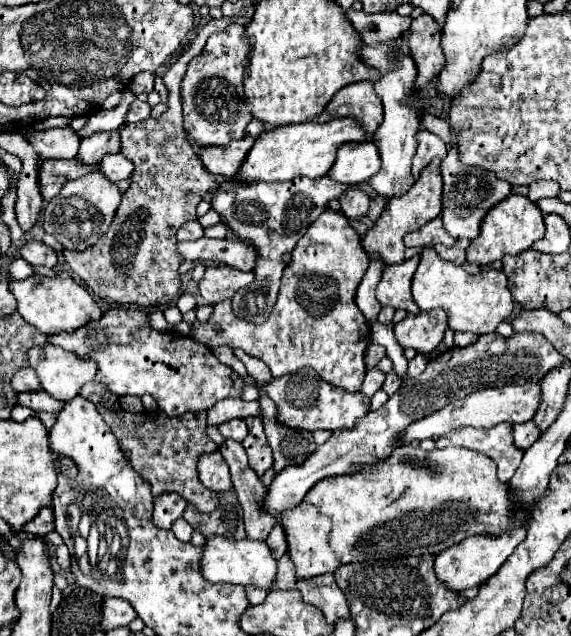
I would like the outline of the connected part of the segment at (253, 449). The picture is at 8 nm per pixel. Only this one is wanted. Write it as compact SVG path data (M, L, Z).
M247 417L245 423L249 427L249 433L243 441L243 447L249 455L249 467L261 477L273 465L271 449L265 439L265 431L263 431L263 421L261 417Z

